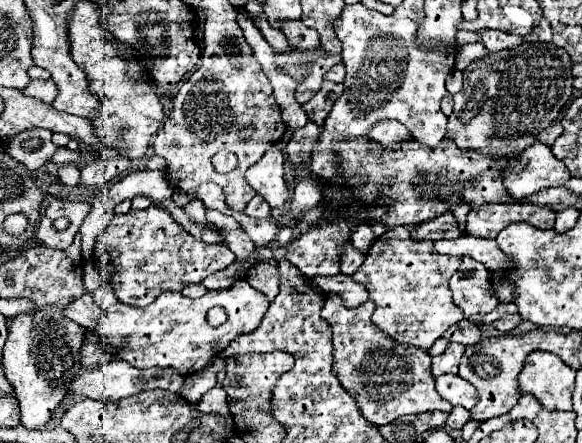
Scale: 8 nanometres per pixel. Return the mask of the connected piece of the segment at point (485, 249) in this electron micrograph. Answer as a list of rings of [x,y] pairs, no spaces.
[[[463,234],[455,242],[445,239],[433,242],[433,250],[437,254],[450,256],[469,254],[471,258],[483,262],[489,270],[493,270],[497,274],[509,274],[513,268],[513,260],[509,256],[505,256],[505,252],[497,246],[495,240],[481,240],[481,238]]]

